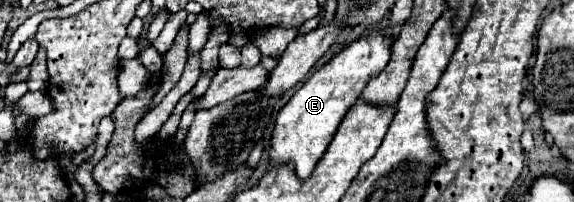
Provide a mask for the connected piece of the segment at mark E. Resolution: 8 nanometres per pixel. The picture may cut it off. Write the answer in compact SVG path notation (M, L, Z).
M368 34L346 46L340 54L336 54L328 64L316 70L306 84L286 102L286 106L278 112L274 132L270 138L270 166L284 166L292 164L300 182L312 174L316 162L326 152L338 124L346 116L346 112L356 104L364 86L370 82L374 74L388 64L390 58L390 44L388 38L382 34Z

